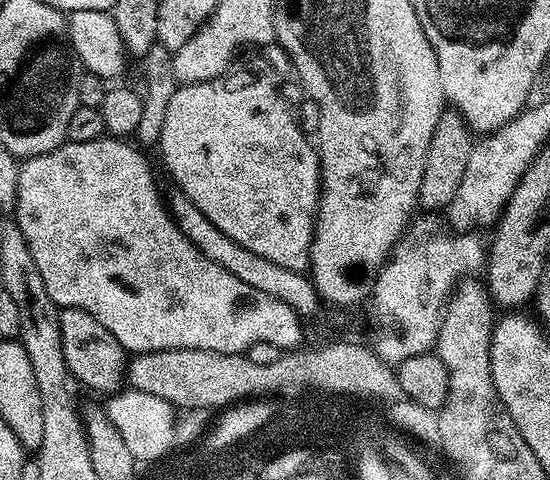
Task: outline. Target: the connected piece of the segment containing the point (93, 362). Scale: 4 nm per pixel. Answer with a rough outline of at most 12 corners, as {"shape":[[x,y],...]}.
{"shape":[[64,308],[66,369],[94,392],[126,380],[128,353],[92,314]]}

